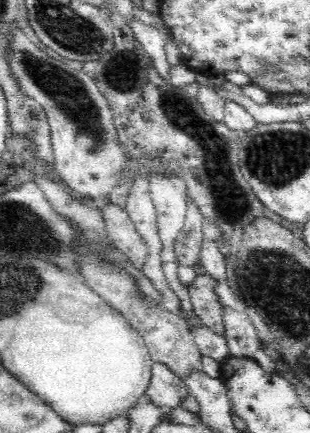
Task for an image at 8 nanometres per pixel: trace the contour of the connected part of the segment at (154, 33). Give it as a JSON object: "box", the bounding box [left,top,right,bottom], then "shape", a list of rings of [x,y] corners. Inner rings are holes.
{"box":[130,17,172,79],"shape":[[[131,17],[130,28],[135,34],[136,40],[141,43],[144,50],[153,60],[159,75],[169,79],[172,65],[167,62],[167,53],[164,50],[165,44],[169,36],[166,28],[156,28],[149,24],[145,24],[137,17]]]}

